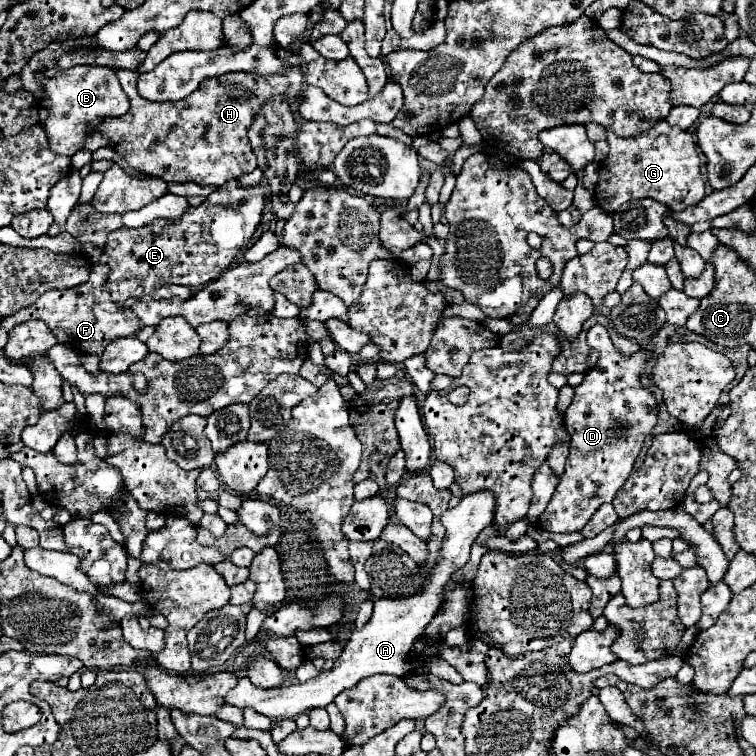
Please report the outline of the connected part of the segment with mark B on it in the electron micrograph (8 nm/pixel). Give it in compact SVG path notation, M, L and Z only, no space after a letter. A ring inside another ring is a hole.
M76 65L76 67L70 67L62 73L58 73L52 79L48 79L46 73L40 69L40 71L36 71L36 81L40 83L40 87L46 93L46 97L42 97L40 105L38 105L40 125L44 127L50 149L60 155L70 157L80 149L82 139L88 135L84 129L86 123L98 123L100 119L104 119L108 115L112 115L112 117L122 115L130 107L130 101L128 101L126 93L122 91L114 71L110 71L108 67Z

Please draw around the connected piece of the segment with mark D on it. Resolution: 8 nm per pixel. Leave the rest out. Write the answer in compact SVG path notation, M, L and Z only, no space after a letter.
M594 325L588 331L588 345L596 351L600 351L600 361L594 369L586 371L584 381L576 387L576 395L572 403L568 405L564 413L564 423L566 431L570 431L570 455L566 459L566 469L564 475L560 477L560 483L554 491L552 501L548 503L546 511L542 513L542 519L538 519L536 527L546 529L546 531L556 531L556 533L578 533L582 527L590 521L594 511L602 503L610 503L618 489L626 483L634 469L634 461L644 445L644 439L652 433L656 421L658 421L658 403L656 397L650 389L646 389L640 383L640 375L646 369L648 359L652 353L646 347L640 347L632 355L622 355L620 351L614 349L608 331L604 325Z

